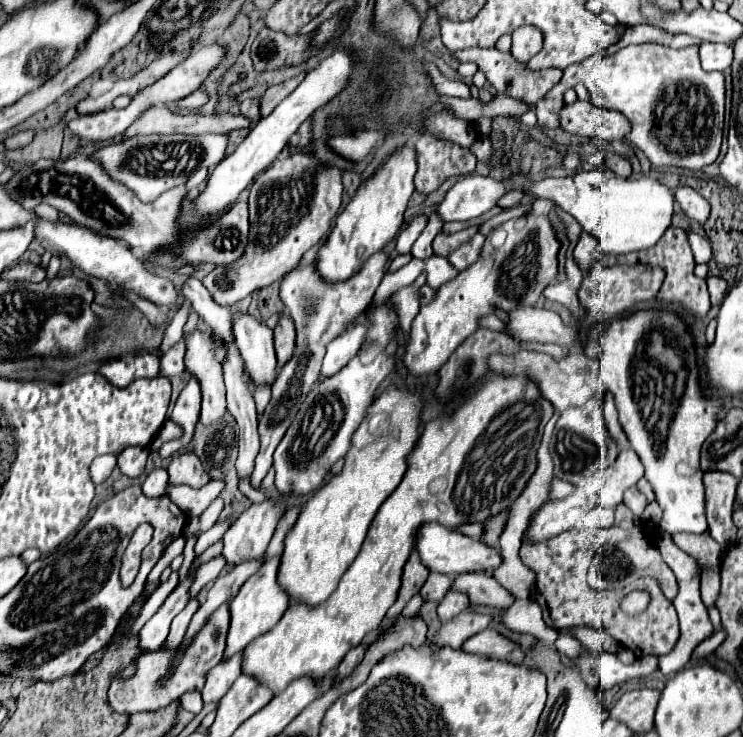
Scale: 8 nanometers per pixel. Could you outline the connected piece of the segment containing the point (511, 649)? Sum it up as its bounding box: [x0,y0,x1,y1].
[461,629,525,665]

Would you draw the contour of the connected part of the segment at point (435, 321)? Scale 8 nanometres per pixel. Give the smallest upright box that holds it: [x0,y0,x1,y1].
[403,215,559,377]

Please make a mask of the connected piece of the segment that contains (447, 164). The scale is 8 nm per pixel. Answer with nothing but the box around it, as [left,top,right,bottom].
[415,135,477,195]

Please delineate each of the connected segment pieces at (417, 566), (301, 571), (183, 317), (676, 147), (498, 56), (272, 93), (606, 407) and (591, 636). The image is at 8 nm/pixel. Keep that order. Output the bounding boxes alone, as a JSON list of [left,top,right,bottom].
[[393,551,429,619],[277,387,423,607],[159,301,191,353],[583,43,725,171],[453,49,561,103],[259,72,306,117],[601,391,629,449],[571,627,615,653]]

